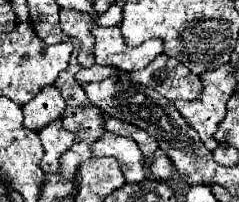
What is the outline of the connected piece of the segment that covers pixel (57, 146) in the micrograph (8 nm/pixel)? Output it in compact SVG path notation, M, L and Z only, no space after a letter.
M52 121L50 125L46 125L44 129L38 131L40 139L42 139L42 145L44 145L44 157L40 161L40 167L42 171L58 171L58 159L60 155L70 149L70 145L76 141L76 135L64 131L60 127L60 121Z

